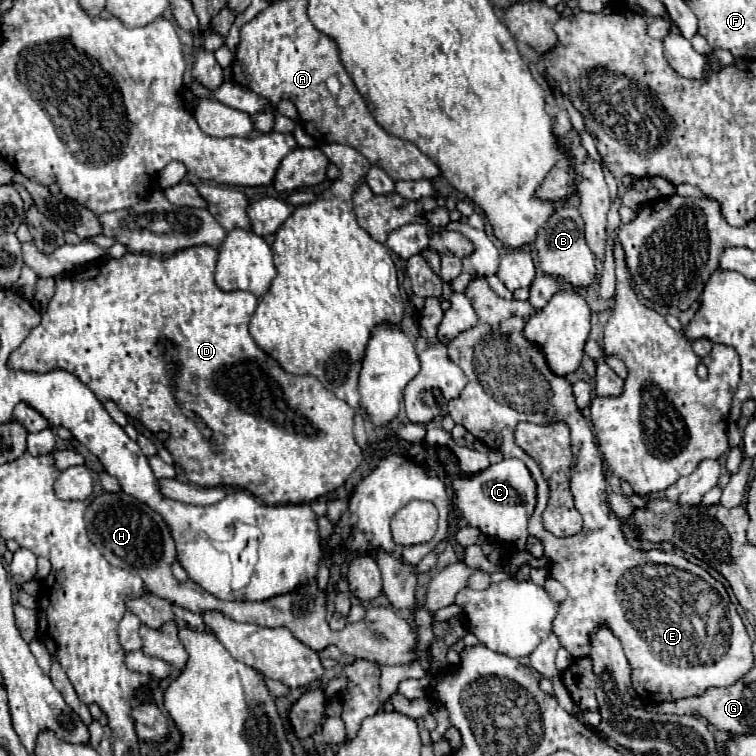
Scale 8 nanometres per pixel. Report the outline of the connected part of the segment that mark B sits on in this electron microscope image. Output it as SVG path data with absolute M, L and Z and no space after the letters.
M559 206L553 216L539 228L535 238L535 248L539 254L539 266L545 274L563 278L573 286L589 286L597 278L595 256L585 242L585 222L575 206Z

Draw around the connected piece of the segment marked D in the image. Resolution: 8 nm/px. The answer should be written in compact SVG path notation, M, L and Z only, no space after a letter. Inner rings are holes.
M195 246L195 248L187 248L187 250L181 250L171 256L163 256L163 258L151 256L151 254L125 254L119 260L113 258L101 266L91 266L83 272L61 278L57 282L57 290L55 290L53 298L47 304L47 310L43 312L43 322L37 328L33 328L31 334L25 338L25 342L9 356L7 366L13 370L23 370L23 372L41 372L43 374L43 372L53 372L53 370L65 370L69 374L75 374L85 386L89 386L89 390L99 398L99 402L113 400L121 412L139 420L153 434L167 432L171 438L165 442L165 446L171 452L175 464L185 470L187 478L193 484L239 486L271 506L313 502L323 494L337 490L363 460L361 448L355 444L355 438L353 438L355 410L345 400L339 400L331 390L327 390L315 376L293 376L281 368L281 380L279 380L279 364L273 358L269 358L247 332L249 318L257 308L257 298L251 292L219 290L213 280L215 262L217 262L217 250L205 248L205 246ZM167 356L171 358L173 364L177 364L175 370L167 368ZM185 410L191 410L193 414L197 414L197 418L203 420L203 424L213 432L213 436L207 438L203 434L201 426L193 418L185 416Z

